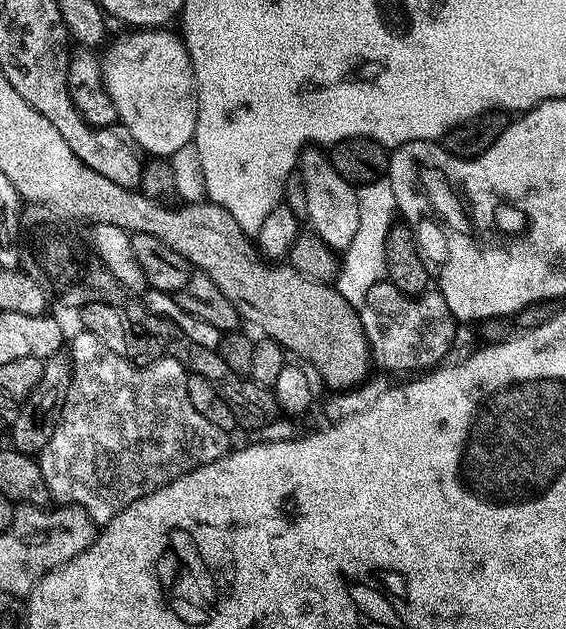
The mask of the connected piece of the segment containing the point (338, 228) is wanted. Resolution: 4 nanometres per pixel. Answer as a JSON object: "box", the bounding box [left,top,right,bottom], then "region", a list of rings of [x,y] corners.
{"box":[298,150,359,254],"region":[[[319,150],[304,151],[298,165],[298,171],[301,173],[301,179],[305,186],[305,194],[308,202],[308,214],[306,219],[311,222],[309,224],[310,231],[320,236],[323,243],[331,248],[335,254],[342,254],[347,251],[349,242],[353,242],[353,237],[357,235],[357,218],[359,211],[357,210],[357,198],[359,197],[356,185],[350,184],[345,178],[341,178],[341,174],[337,174],[337,170],[333,170],[330,159],[326,155],[323,156]]]}

